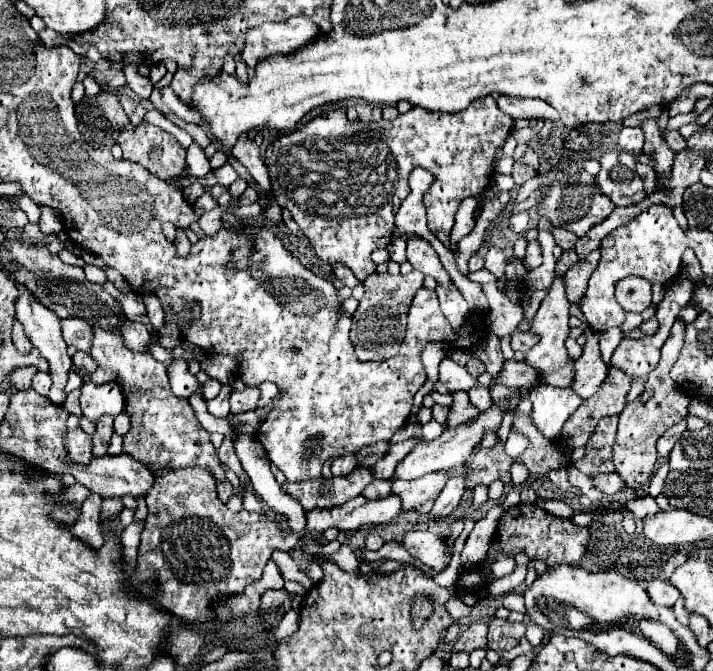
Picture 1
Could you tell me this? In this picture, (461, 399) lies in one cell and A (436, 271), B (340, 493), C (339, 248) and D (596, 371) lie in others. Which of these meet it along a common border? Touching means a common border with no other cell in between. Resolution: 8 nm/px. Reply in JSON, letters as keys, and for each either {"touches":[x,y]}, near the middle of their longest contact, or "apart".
{"A":"apart","B":"apart","C":"apart","D":"apart"}

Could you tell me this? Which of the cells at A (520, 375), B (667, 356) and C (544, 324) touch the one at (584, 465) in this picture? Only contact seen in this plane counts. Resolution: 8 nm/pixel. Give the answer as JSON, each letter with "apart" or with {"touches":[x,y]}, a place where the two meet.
{"A":"apart","B":{"touches":[614,444]},"C":"apart"}

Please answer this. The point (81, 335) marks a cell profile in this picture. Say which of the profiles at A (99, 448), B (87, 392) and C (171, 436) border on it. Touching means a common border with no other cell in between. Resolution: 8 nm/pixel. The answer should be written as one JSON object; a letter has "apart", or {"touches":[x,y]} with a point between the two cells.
{"A":"apart","B":"apart","C":{"touches":[91,340]}}

